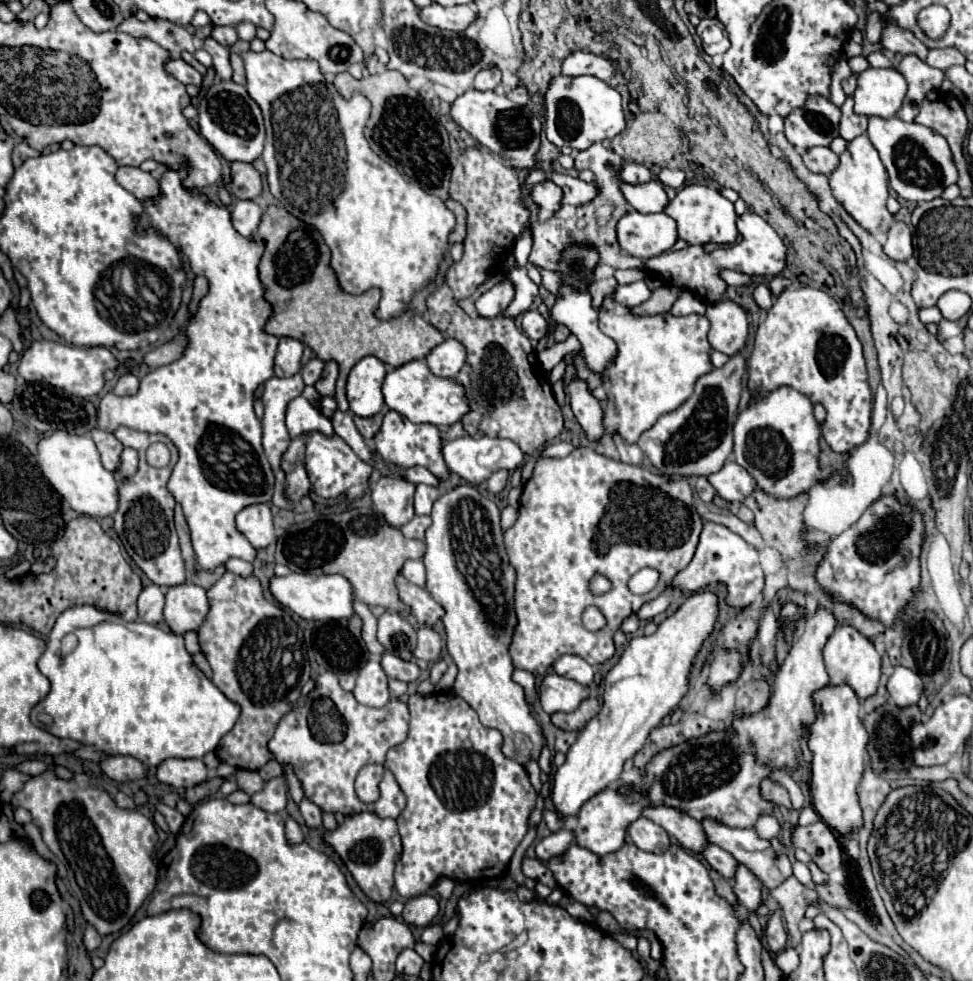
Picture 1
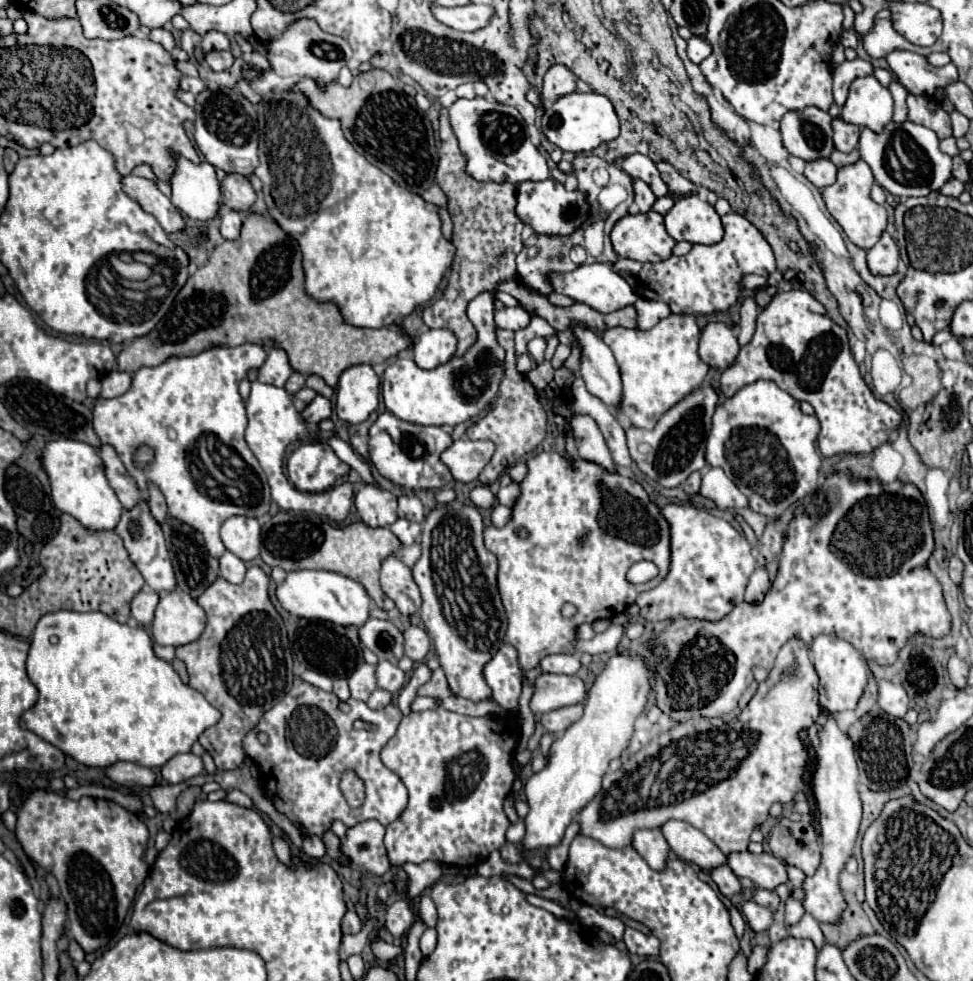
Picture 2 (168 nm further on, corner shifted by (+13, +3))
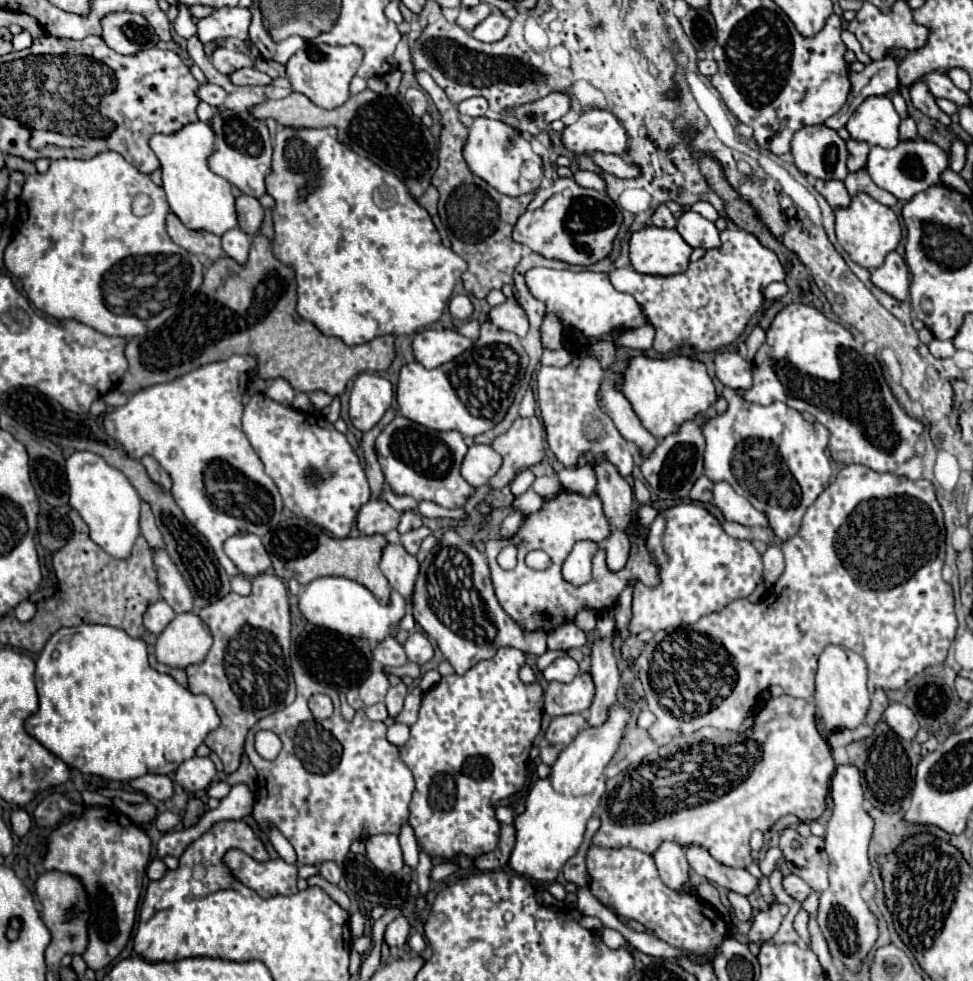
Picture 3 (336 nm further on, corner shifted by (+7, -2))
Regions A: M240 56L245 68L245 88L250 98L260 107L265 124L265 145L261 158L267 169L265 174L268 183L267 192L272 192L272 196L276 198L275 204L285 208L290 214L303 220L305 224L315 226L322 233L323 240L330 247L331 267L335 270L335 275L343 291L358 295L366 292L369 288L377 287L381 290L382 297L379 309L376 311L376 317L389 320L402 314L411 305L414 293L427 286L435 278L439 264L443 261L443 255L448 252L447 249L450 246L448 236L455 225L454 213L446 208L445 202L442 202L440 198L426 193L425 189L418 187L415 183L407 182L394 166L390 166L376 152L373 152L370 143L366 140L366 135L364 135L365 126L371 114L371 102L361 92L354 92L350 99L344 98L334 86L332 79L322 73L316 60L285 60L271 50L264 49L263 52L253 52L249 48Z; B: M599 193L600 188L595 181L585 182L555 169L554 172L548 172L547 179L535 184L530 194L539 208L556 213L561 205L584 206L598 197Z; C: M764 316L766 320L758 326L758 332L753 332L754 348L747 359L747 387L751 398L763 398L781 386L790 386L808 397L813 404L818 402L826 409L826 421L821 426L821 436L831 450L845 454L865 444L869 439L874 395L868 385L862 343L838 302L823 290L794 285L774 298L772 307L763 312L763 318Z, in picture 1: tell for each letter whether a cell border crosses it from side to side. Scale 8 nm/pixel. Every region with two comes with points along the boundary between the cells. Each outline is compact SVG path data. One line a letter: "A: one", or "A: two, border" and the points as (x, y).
A: one
B: two, border (548, 177), (562, 191), (561, 204)
C: one

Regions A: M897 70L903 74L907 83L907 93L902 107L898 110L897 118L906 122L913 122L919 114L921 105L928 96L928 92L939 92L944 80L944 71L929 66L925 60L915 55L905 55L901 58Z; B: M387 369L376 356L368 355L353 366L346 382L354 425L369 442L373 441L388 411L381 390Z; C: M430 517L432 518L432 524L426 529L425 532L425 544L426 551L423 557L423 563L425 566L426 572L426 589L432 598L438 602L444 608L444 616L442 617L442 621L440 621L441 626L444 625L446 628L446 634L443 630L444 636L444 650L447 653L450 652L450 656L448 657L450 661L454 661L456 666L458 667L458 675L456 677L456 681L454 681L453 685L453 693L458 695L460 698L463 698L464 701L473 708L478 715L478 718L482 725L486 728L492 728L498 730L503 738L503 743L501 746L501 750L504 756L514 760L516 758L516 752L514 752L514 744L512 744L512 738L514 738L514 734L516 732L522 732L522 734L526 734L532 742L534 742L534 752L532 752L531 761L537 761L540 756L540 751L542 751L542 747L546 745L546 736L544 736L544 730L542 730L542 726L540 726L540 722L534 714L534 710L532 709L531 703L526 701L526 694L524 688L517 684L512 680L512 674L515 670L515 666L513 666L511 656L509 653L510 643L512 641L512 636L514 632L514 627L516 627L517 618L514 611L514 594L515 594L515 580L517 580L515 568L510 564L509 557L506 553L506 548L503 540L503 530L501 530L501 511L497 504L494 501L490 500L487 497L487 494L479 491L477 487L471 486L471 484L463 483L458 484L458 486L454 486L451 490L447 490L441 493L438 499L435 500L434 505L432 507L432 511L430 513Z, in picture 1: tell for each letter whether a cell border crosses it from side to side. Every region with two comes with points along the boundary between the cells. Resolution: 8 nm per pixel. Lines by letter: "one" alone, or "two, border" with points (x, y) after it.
A: one
B: two, border (384, 407), (372, 415), (353, 415)
C: one

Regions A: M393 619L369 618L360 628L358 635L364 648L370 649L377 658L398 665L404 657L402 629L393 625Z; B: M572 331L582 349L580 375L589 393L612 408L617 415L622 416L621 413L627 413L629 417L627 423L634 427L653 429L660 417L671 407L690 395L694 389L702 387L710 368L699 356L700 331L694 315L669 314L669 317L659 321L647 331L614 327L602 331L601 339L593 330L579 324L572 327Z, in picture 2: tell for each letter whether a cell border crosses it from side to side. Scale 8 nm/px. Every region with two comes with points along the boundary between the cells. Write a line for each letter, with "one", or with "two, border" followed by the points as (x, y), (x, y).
A: one
B: two, border (602, 338), (601, 340), (612, 352), (621, 379), (621, 400), (614, 410)

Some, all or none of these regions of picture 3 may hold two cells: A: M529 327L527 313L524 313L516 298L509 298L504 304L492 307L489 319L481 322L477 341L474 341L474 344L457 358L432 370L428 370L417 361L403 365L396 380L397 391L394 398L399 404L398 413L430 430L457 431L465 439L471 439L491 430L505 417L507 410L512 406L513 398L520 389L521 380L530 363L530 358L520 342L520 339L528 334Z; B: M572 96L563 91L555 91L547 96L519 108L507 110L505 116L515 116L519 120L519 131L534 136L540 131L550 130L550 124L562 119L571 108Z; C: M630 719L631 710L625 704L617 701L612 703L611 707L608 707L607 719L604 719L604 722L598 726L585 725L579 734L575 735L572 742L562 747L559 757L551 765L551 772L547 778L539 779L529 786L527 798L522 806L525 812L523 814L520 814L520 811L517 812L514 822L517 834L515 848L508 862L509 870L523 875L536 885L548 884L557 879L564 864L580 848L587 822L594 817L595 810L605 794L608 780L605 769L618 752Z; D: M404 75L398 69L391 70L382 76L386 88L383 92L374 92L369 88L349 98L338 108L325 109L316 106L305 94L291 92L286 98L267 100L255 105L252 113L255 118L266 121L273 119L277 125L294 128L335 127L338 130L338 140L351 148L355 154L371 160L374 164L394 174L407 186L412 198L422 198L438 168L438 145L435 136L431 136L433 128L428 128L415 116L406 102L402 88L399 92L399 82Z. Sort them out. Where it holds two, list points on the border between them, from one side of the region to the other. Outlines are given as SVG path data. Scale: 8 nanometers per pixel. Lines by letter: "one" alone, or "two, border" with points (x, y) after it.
A: two, border (489, 319), (493, 324), (503, 330), (512, 332), (519, 339)
B: one
C: one
D: one

